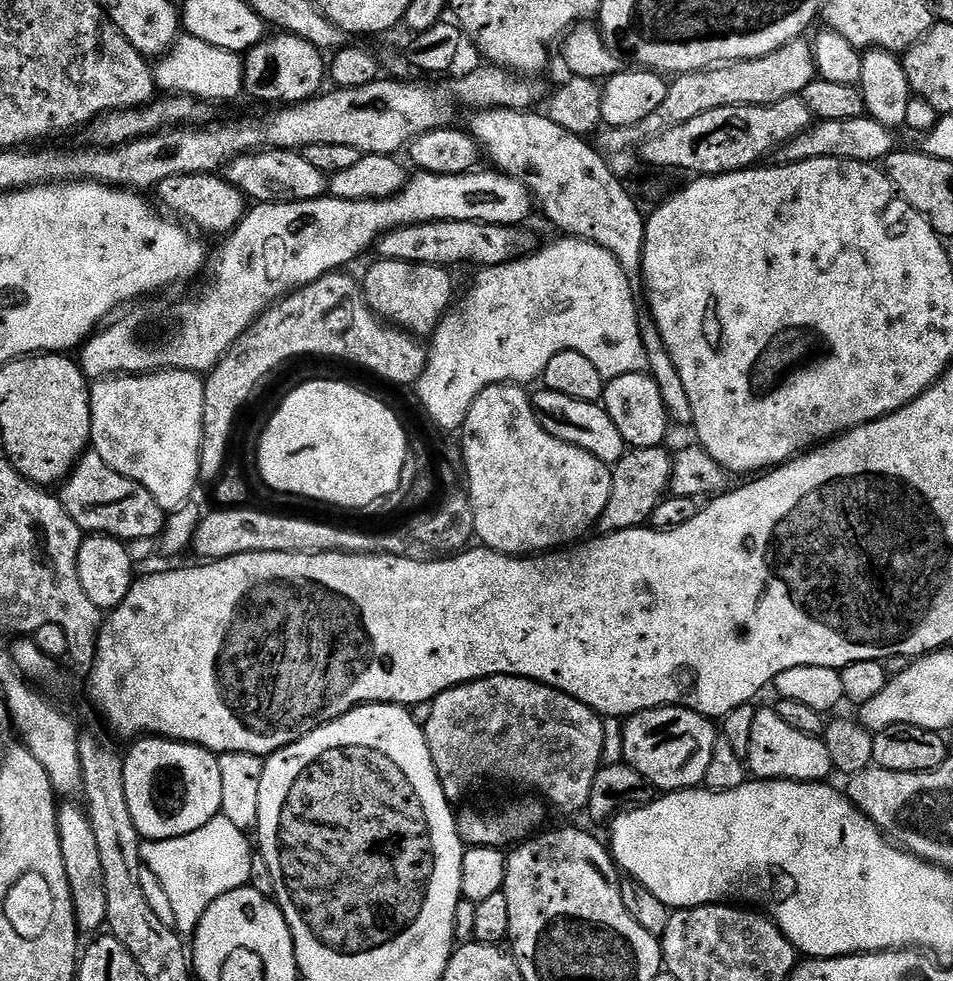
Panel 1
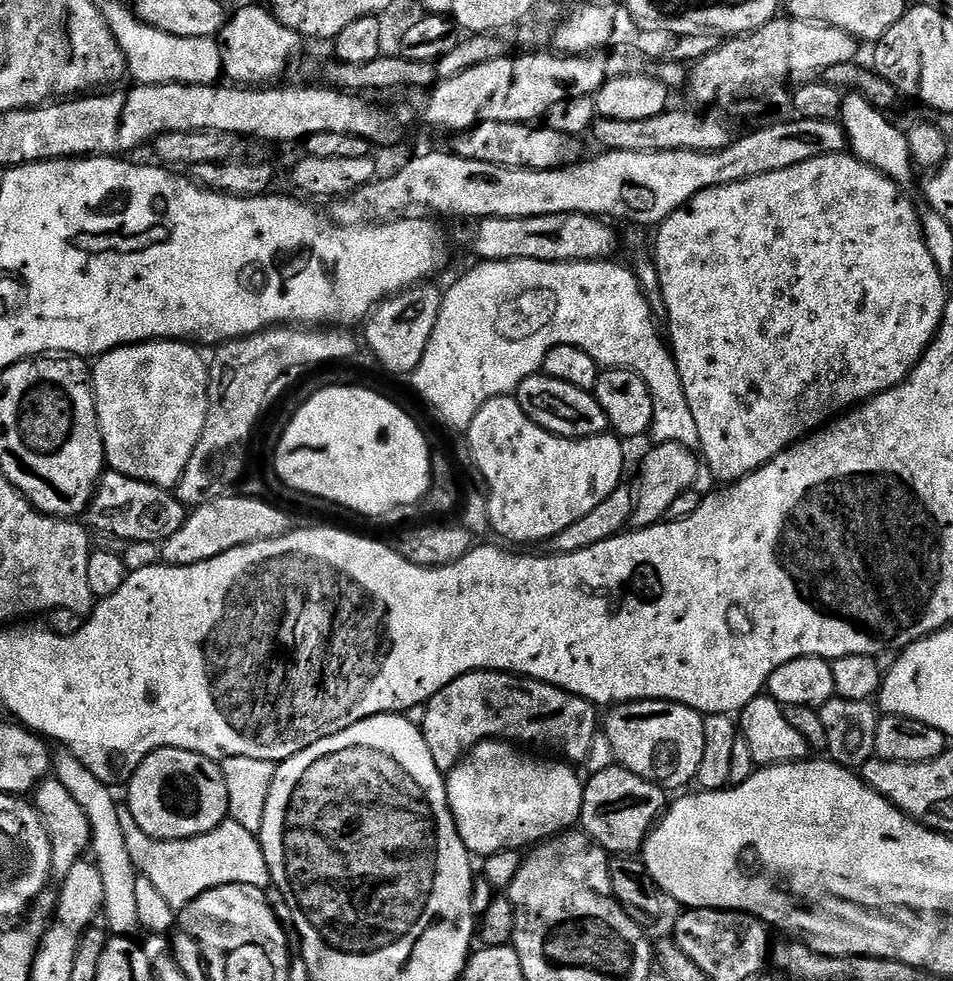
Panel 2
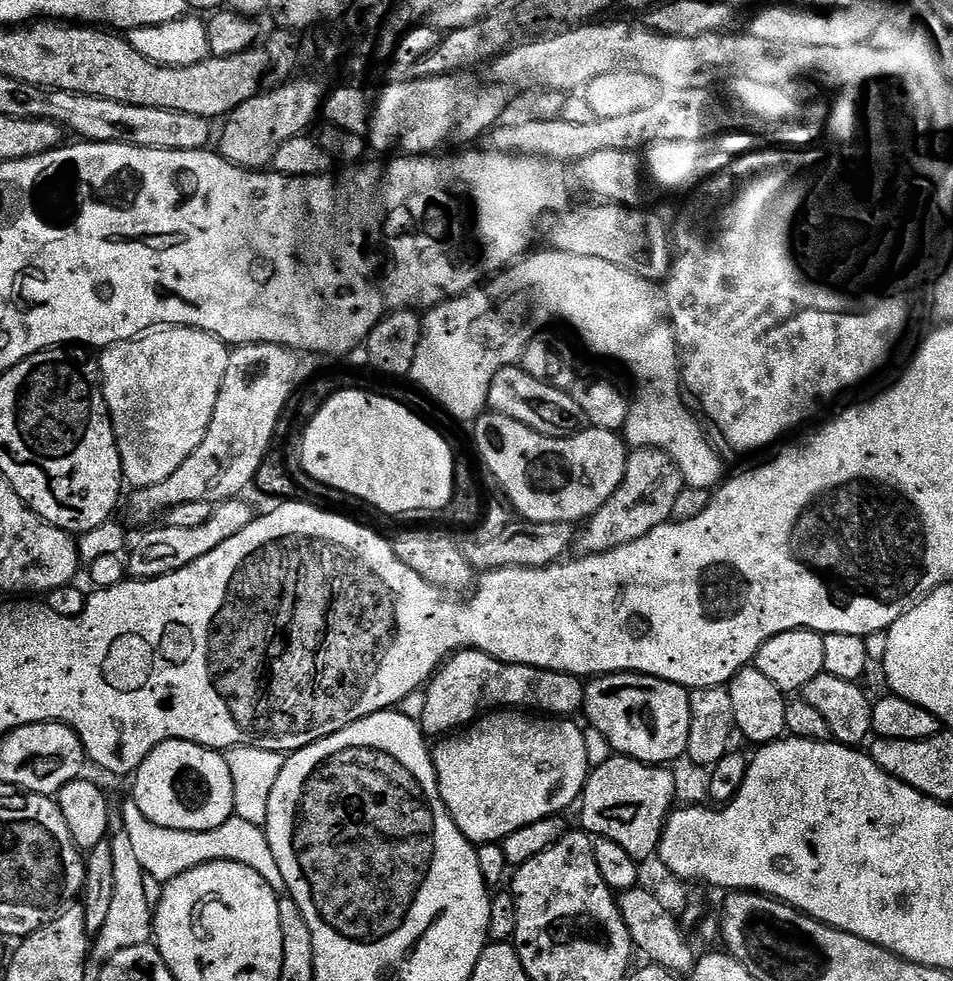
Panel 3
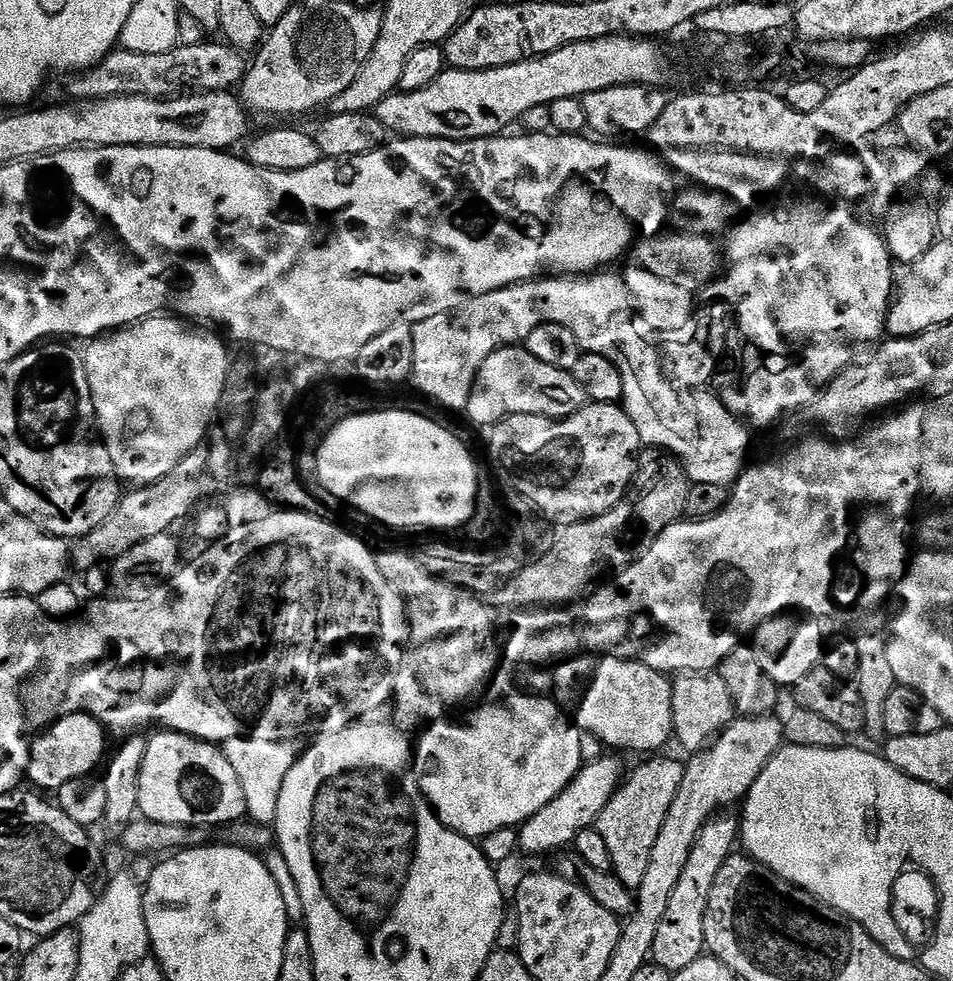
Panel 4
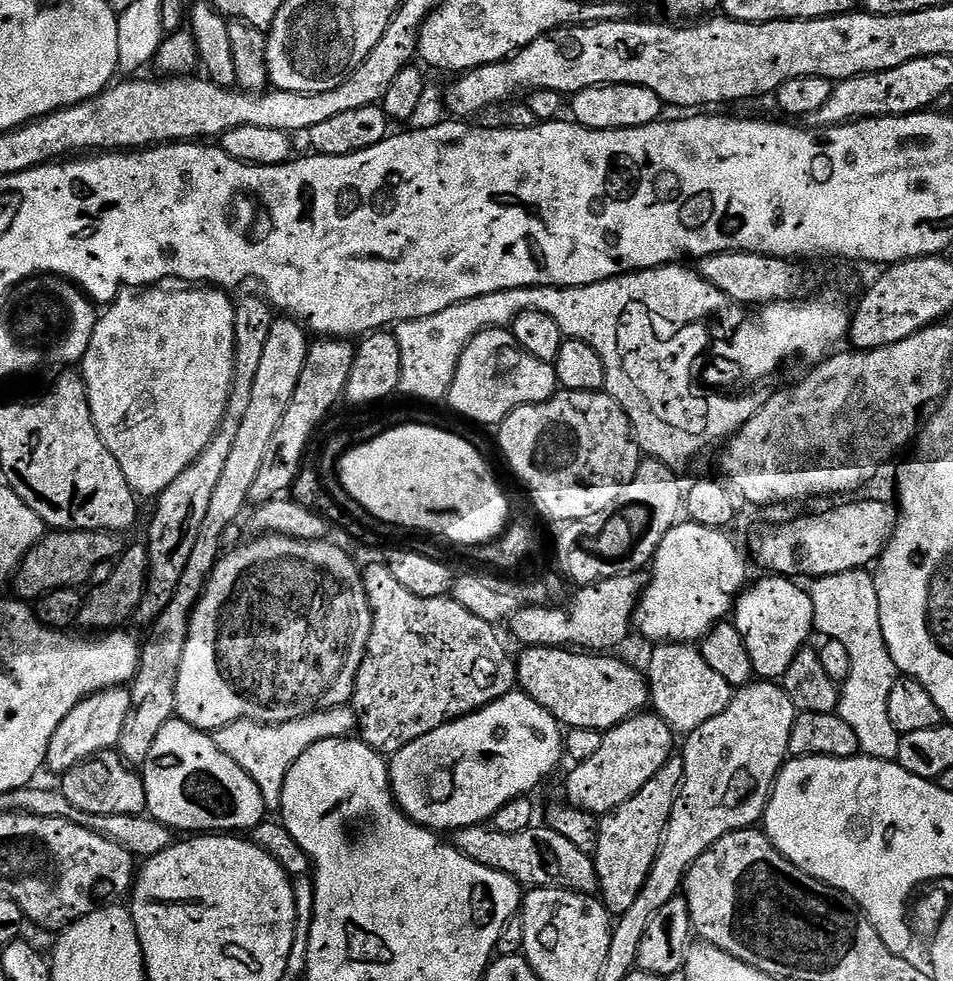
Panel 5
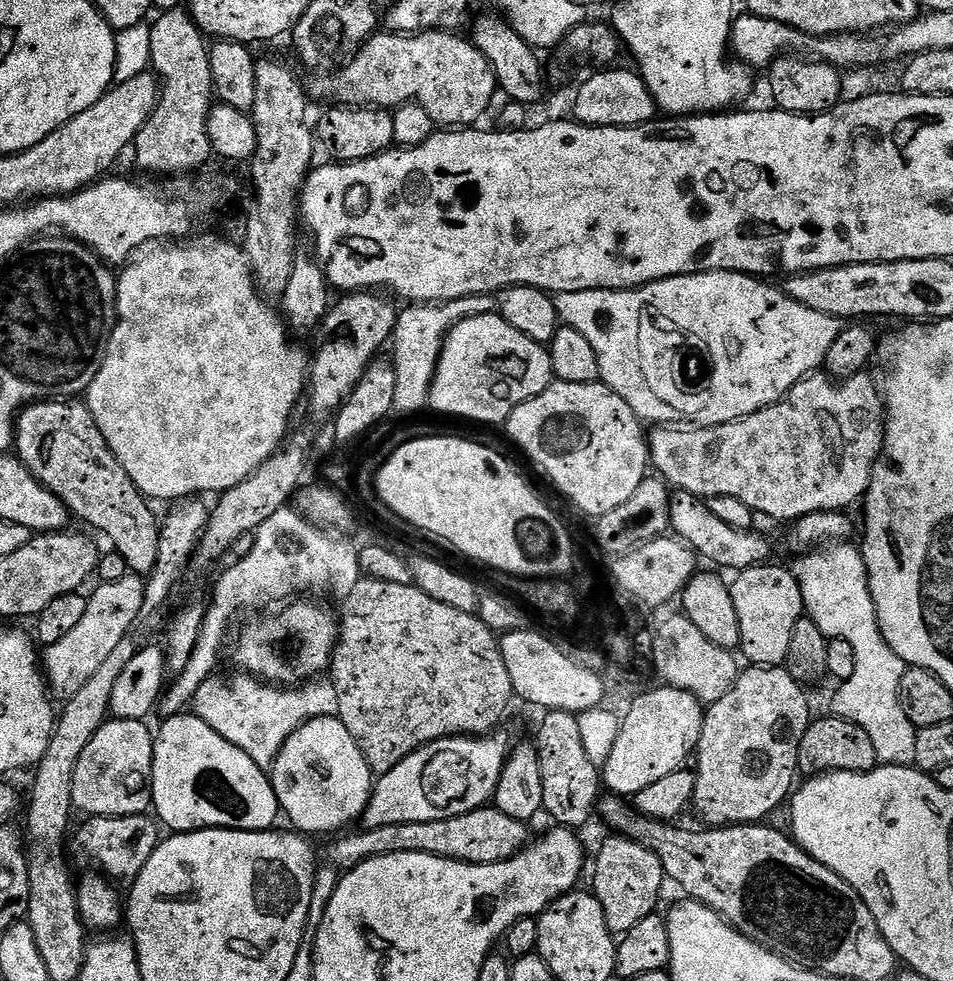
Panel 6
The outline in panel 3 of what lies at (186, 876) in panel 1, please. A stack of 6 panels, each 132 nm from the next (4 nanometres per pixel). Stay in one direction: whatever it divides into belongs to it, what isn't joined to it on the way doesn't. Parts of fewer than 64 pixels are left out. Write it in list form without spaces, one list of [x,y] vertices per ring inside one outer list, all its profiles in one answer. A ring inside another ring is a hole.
[[[128,798],[122,813],[124,831],[130,834],[130,842],[138,853],[138,862],[142,862],[145,876],[153,876],[158,881],[167,882],[178,878],[178,874],[186,874],[186,870],[194,870],[203,864],[225,860],[238,862],[242,866],[250,866],[254,874],[262,874],[270,886],[278,894],[287,893],[286,878],[282,878],[282,870],[278,870],[278,861],[274,859],[274,850],[270,850],[268,834],[264,828],[254,826],[254,822],[242,822],[233,814],[222,826],[205,832],[190,830],[170,830],[152,824],[142,810],[138,810],[135,799]]]

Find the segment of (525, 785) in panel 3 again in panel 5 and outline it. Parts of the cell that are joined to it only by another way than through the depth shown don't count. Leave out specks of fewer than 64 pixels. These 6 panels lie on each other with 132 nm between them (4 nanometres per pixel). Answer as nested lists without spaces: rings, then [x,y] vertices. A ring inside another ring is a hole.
[[[513,690],[478,712],[449,720],[438,730],[402,746],[391,757],[388,778],[400,811],[424,828],[455,830],[491,821],[511,800],[527,797],[566,756],[566,736],[559,720],[523,690]]]

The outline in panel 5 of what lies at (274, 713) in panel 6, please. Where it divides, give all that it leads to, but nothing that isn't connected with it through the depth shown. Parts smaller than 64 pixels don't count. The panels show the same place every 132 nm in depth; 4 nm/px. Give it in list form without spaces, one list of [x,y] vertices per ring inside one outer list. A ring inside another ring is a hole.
[[[345,706],[328,708],[325,712],[314,712],[310,716],[294,718],[285,724],[239,720],[228,724],[225,728],[217,728],[214,739],[222,754],[234,758],[234,762],[238,762],[238,766],[242,766],[242,770],[246,770],[246,774],[250,774],[254,782],[258,782],[258,790],[262,790],[265,809],[276,810],[282,802],[282,790],[290,766],[294,766],[294,762],[298,762],[298,758],[302,758],[302,754],[306,754],[310,746],[327,740],[343,740],[351,737],[357,728],[356,711],[351,706]]]

